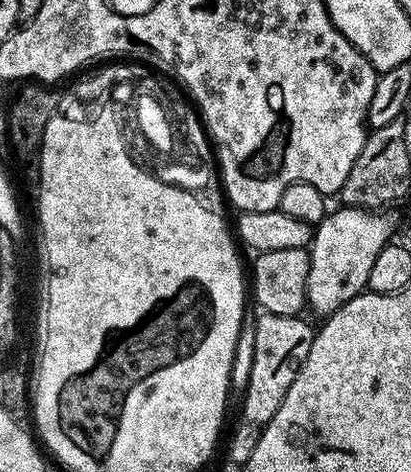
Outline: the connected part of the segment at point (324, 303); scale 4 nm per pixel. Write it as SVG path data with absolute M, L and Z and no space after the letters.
M344 206L338 210L332 210L318 223L309 244L311 260L306 306L312 307L319 317L331 315L353 297L364 294L377 253L381 253L381 249L385 249L393 239L387 213Z

